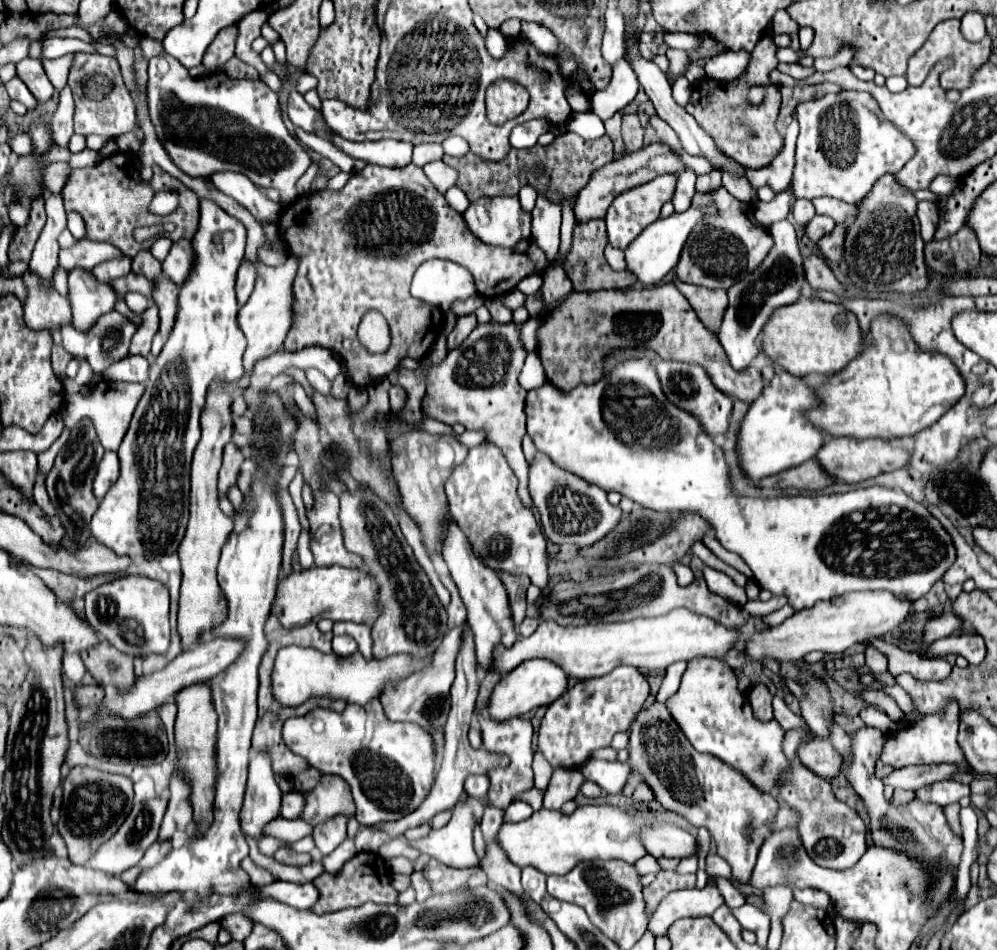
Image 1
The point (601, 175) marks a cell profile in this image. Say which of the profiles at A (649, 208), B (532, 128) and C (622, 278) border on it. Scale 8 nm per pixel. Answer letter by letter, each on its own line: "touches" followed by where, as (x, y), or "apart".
A: touches (636, 186)
B: apart
C: touches (589, 219)

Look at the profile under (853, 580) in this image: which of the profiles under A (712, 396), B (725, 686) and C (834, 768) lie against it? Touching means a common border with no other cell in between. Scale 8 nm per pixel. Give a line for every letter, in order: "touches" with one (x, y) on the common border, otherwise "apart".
A: touches (677, 406)
B: apart
C: apart

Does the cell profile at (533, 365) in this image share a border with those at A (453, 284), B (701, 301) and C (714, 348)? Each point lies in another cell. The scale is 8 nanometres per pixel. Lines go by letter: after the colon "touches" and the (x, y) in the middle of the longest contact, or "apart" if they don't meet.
A: apart
B: apart
C: touches (542, 365)

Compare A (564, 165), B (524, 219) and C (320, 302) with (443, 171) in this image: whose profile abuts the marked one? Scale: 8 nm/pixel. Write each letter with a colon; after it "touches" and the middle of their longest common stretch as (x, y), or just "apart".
A: touches (455, 170)
B: apart
C: touches (431, 182)

